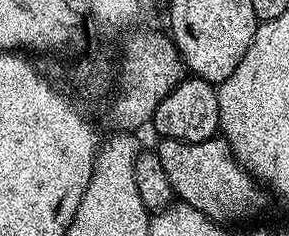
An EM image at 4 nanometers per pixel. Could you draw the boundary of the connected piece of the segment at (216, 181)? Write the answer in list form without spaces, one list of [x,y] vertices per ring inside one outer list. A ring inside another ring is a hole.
[[[159,139],[157,143],[160,166],[164,166],[164,174],[168,174],[175,197],[181,203],[200,210],[200,214],[210,220],[250,220],[265,206],[267,189],[243,168],[225,139],[204,142]]]

